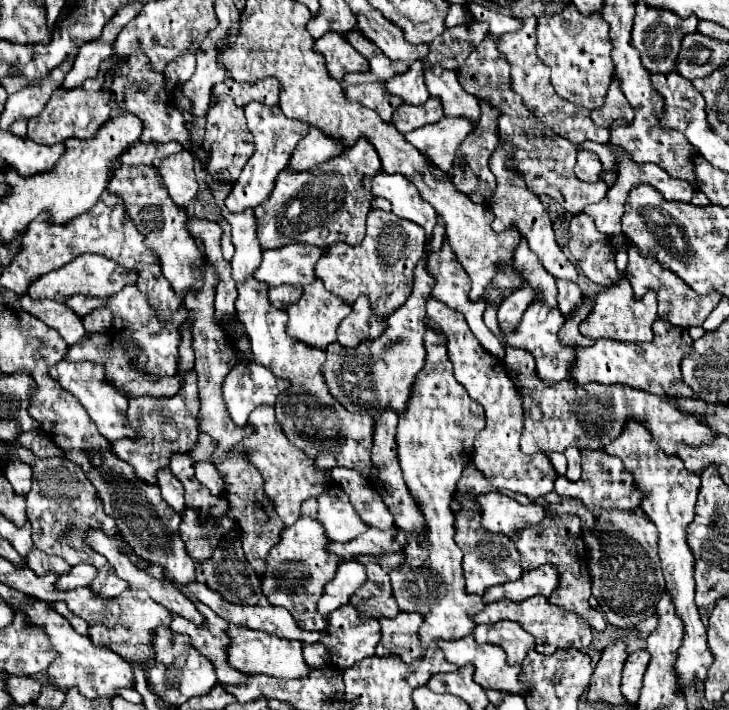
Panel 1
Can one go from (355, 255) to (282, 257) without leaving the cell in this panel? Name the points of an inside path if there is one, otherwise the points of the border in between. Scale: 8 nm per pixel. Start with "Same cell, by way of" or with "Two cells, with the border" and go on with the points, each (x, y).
Two cells, with the border (316, 279), (315, 265), (318, 263), (320, 256), (327, 250), (327, 247)

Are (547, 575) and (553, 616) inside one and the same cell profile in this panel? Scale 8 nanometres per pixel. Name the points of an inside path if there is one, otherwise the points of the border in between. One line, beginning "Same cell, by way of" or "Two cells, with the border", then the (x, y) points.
Two cells, with the border (485, 605), (503, 599), (519, 602), (522, 600), (526, 600), (526, 598), (531, 598), (537, 595), (547, 597)

